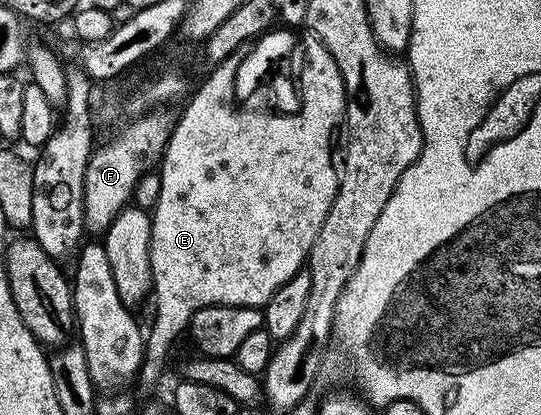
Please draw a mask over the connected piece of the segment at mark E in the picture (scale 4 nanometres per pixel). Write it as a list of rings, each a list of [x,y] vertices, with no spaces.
[[[307,38],[304,54],[308,57],[305,69],[306,86],[306,108],[302,109],[302,115],[298,119],[277,119],[269,120],[270,115],[252,115],[247,118],[240,118],[238,111],[230,108],[231,94],[234,92],[234,69],[236,66],[233,58],[228,58],[221,65],[215,66],[214,71],[202,83],[202,88],[189,96],[190,104],[182,111],[182,116],[177,116],[174,124],[174,131],[170,134],[170,140],[166,146],[166,151],[162,155],[160,164],[160,174],[162,184],[160,185],[160,197],[152,209],[150,220],[150,256],[152,257],[152,277],[154,278],[154,290],[152,292],[152,304],[158,312],[154,315],[154,328],[148,331],[148,338],[145,340],[145,362],[143,362],[136,376],[136,391],[142,397],[150,396],[156,389],[158,381],[166,371],[166,354],[170,351],[170,346],[174,343],[174,338],[178,334],[185,332],[190,326],[190,319],[200,309],[205,307],[257,307],[265,308],[266,302],[276,293],[284,281],[288,281],[298,271],[307,266],[310,250],[320,233],[320,225],[324,225],[324,217],[328,217],[328,209],[332,209],[332,201],[338,192],[338,181],[340,178],[339,168],[334,167],[334,155],[330,152],[330,142],[334,139],[334,130],[339,130],[346,114],[346,86],[342,80],[340,69],[328,53],[328,49],[317,39]]]

